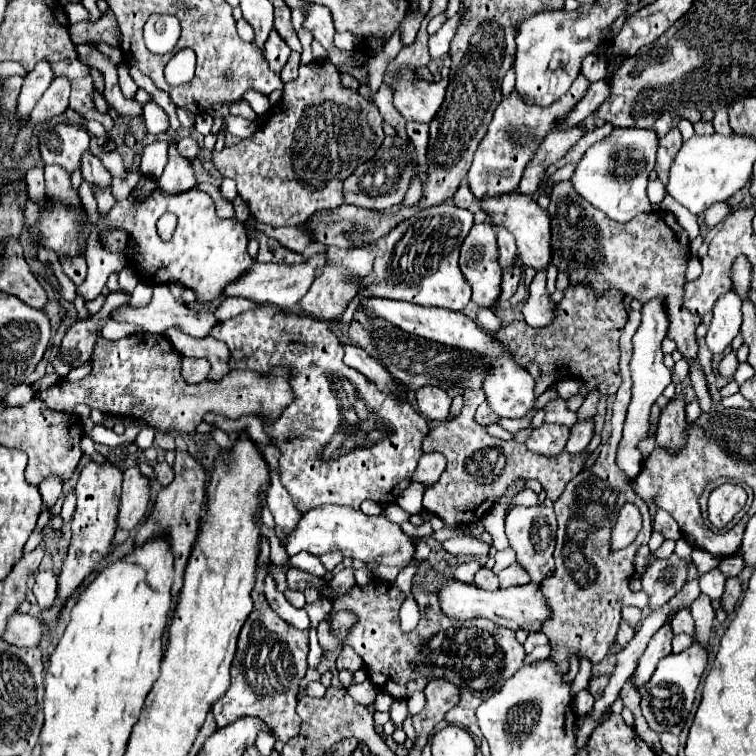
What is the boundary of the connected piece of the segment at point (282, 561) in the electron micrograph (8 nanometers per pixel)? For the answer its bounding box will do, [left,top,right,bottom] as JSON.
[260,523,288,567]

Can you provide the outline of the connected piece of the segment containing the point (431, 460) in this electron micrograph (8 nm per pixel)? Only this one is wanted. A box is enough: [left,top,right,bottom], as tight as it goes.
[412,453,446,487]

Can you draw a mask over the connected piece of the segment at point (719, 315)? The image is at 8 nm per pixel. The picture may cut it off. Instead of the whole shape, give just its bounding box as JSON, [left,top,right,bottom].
[706,291,742,355]

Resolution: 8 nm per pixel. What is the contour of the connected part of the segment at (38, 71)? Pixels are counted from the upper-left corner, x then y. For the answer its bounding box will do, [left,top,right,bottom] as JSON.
[18,61,54,117]

